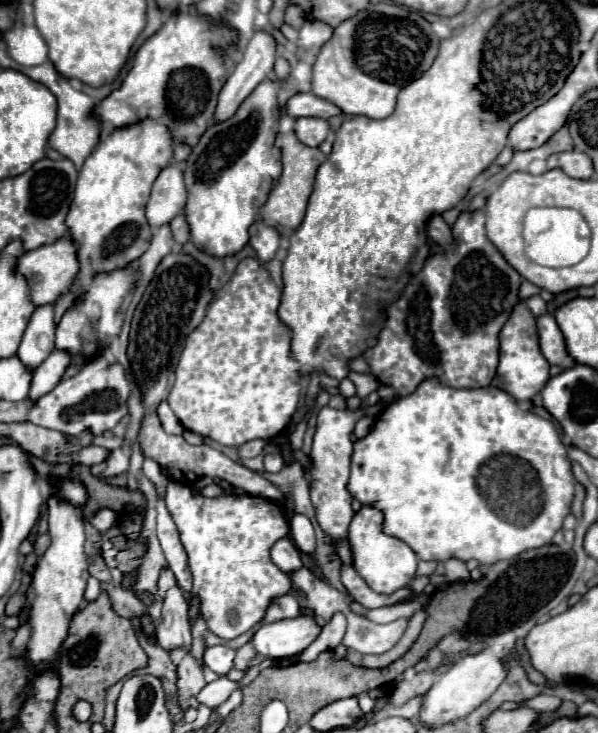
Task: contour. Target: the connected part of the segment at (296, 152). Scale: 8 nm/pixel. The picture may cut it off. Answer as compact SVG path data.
M293 133L279 135L275 141L275 147L279 151L283 173L273 181L271 193L261 207L261 221L269 223L269 227L277 227L281 235L287 235L287 233L293 233L301 225L301 219L305 217L305 207L307 207L307 199L313 187L313 179L319 165L325 161L325 155L319 149L311 149L299 143Z

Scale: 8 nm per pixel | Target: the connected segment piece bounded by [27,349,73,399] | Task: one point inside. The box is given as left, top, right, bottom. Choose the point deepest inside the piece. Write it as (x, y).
(46, 376)

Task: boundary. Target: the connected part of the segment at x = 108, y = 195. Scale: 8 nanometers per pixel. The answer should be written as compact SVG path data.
M145 119L137 125L129 125L123 129L113 129L105 135L105 139L97 145L97 149L85 159L77 187L75 197L71 203L71 209L67 213L65 225L67 225L67 239L79 247L79 273L73 287L89 287L93 285L93 279L99 273L111 273L115 269L123 269L127 263L133 263L133 259L139 259L151 241L151 227L145 219L145 205L149 199L149 189L159 175L163 167L167 167L173 159L173 141L167 131L167 127L155 119Z

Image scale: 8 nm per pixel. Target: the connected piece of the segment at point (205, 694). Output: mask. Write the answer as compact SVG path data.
M219 677L217 681L207 683L201 689L201 693L197 695L197 699L199 699L199 703L205 703L209 707L215 707L215 705L227 701L235 689L241 689L241 683L239 681L231 681L227 677Z

